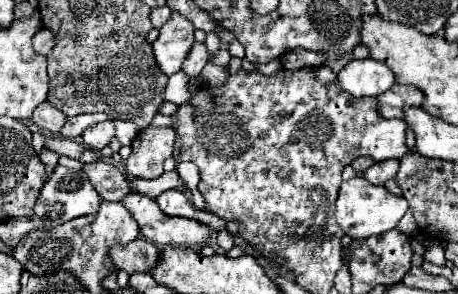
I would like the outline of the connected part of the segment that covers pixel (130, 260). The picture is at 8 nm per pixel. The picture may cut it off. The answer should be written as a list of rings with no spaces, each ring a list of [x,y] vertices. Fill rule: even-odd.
[[[138,238],[126,246],[114,246],[110,258],[118,270],[126,270],[128,274],[150,272],[160,262],[160,250],[152,242]]]

